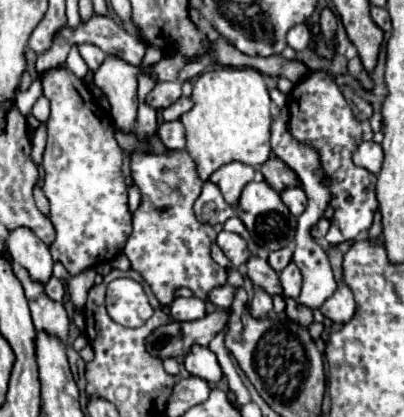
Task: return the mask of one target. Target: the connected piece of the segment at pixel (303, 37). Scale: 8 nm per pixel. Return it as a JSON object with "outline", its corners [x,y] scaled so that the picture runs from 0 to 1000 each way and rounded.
{"outline":[[[738,58],[713,77],[713,110],[723,110],[728,120],[752,120],[767,101],[767,72],[757,58]]]}

